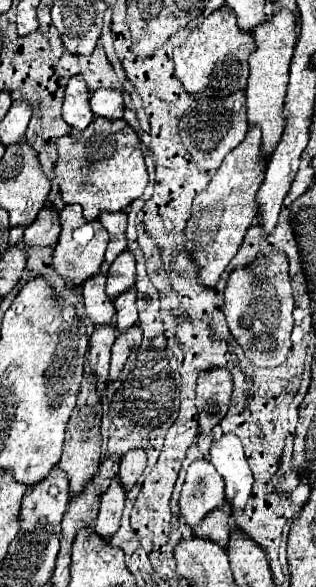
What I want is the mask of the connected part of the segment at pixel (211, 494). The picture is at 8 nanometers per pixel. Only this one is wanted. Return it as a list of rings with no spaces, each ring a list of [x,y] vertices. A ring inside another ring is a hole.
[[[208,460],[190,464],[180,492],[180,518],[194,530],[206,514],[224,506],[224,480]]]

